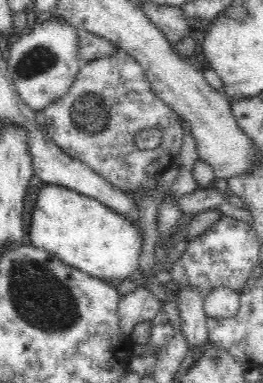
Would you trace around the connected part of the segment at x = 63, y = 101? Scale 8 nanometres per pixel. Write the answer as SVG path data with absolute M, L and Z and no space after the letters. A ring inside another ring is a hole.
M116 47L113 54L108 54L81 64L68 91L42 109L45 117L45 129L60 149L72 158L80 160L104 178L114 188L136 195L158 180L170 166L175 166L175 159L181 152L184 132L177 128L176 113L164 103L152 89L145 71L130 54ZM144 129L160 129L161 143L154 149L139 149L134 137Z

